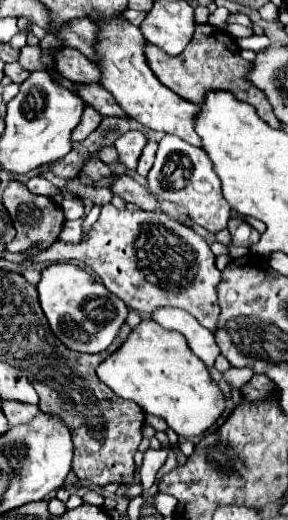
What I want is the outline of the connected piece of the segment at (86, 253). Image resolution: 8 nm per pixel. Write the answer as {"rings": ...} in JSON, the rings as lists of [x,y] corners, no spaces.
{"rings":[[[105,204],[99,220],[81,236],[79,244],[59,240],[49,250],[27,258],[31,264],[63,264],[72,260],[93,268],[107,290],[119,296],[131,310],[151,316],[163,306],[181,308],[215,334],[217,316],[221,312],[217,304],[221,272],[215,266],[215,256],[199,234],[189,226],[173,222],[163,212],[117,210],[113,204]]]}

